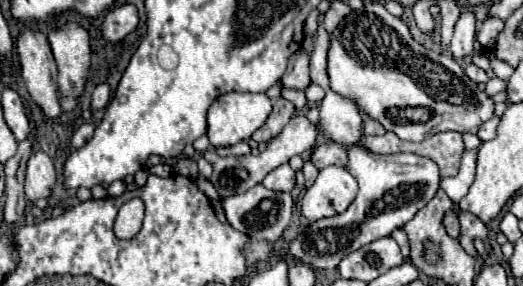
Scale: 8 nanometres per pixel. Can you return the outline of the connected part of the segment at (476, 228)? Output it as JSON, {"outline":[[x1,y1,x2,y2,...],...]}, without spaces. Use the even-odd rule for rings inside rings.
{"outline":[[458,213,458,221,460,221,460,235,458,235,458,243,474,257,478,257,472,241,474,239,488,239,488,227,486,223,482,223,478,217,472,217,472,213]]}

